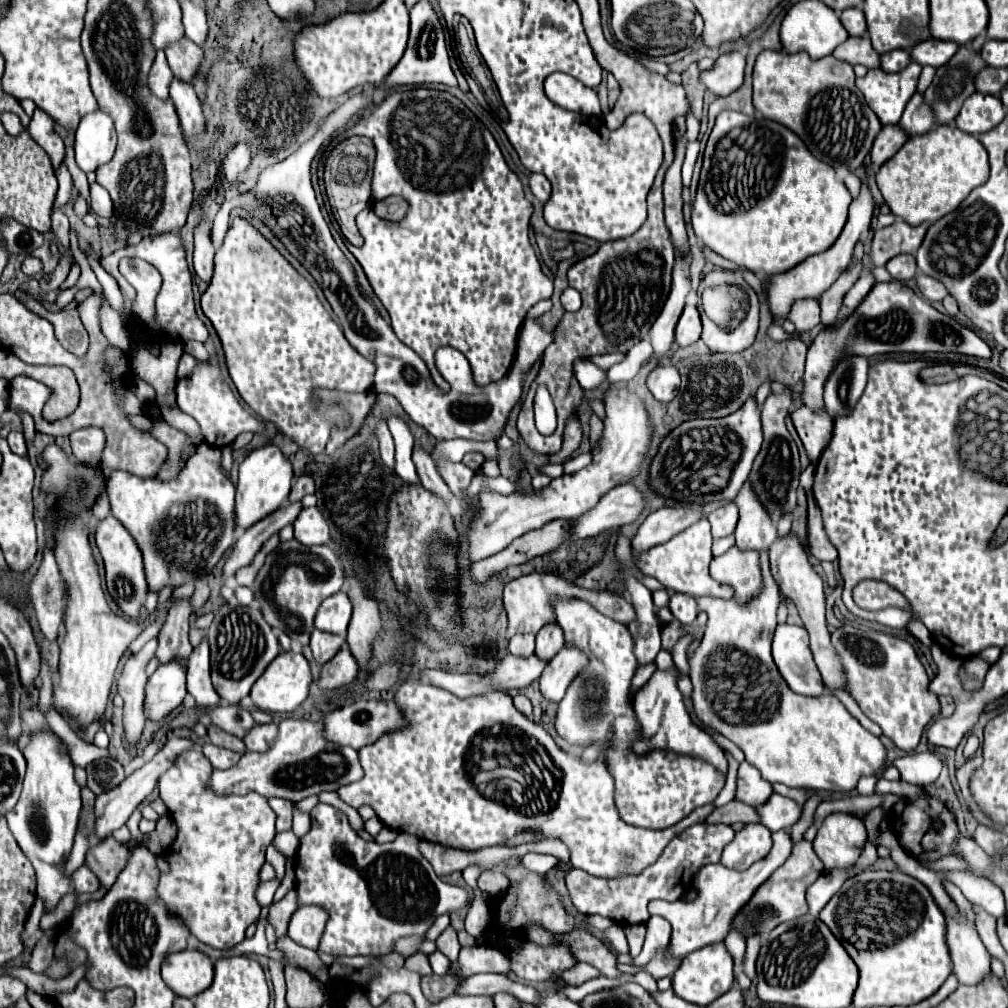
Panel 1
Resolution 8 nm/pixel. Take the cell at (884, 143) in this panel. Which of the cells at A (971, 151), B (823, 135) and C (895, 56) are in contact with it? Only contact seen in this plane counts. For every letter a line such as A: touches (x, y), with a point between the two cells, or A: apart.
A: touches (893, 154)
B: touches (873, 141)
C: apart

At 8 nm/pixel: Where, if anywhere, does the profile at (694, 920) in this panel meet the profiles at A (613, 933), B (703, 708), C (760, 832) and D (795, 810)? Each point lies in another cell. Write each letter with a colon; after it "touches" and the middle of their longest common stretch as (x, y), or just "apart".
A: apart
B: apart
C: touches (752, 863)
D: touches (780, 829)

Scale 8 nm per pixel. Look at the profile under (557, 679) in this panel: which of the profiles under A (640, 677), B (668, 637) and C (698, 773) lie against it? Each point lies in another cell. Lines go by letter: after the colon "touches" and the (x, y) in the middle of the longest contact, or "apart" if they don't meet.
A: apart
B: apart
C: touches (579, 672)

